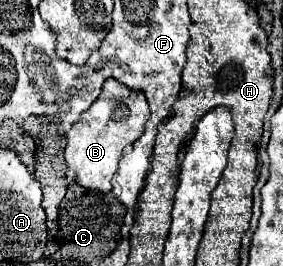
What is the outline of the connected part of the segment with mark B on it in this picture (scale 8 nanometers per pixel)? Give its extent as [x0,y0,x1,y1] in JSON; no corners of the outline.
[65,78,149,192]

